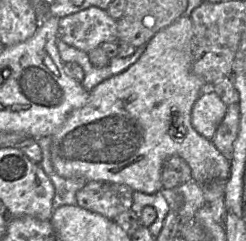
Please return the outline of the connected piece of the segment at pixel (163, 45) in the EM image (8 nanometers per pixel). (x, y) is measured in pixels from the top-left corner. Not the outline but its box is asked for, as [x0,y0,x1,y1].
[51,16,230,194]

